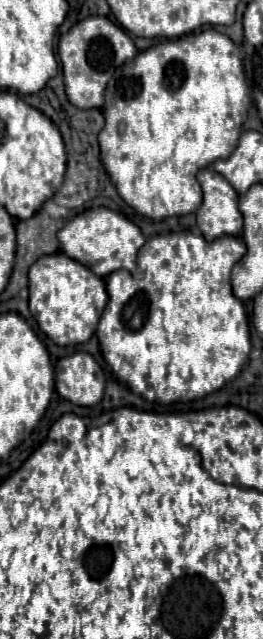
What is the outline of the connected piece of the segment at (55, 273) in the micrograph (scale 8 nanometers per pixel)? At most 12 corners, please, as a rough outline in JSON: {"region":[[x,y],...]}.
{"region":[[64,253],[28,273],[30,313],[56,345],[86,343],[104,281]]}

